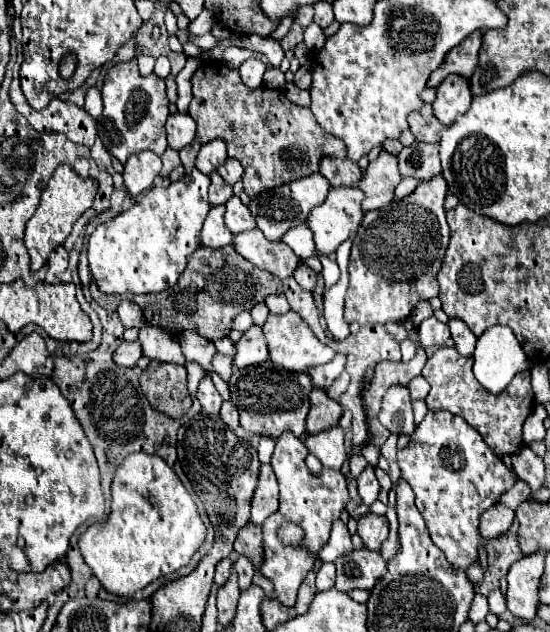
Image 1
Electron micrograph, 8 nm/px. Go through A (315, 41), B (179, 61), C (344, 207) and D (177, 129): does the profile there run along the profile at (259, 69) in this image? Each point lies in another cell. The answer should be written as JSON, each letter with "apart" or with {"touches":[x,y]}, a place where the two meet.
{"A":"apart","B":"apart","C":"apart","D":"apart"}

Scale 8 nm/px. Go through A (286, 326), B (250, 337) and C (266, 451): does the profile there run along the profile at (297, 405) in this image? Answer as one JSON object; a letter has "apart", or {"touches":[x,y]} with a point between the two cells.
{"A":{"touches":[284,368]},"B":{"touches":[251,365]},"C":{"touches":[269,435]}}

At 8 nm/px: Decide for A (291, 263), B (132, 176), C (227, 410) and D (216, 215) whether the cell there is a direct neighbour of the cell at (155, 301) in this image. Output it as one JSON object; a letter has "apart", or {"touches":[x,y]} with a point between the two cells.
{"A":{"touches":[254,264]},"B":"apart","C":"apart","D":{"touches":[215,247]}}

